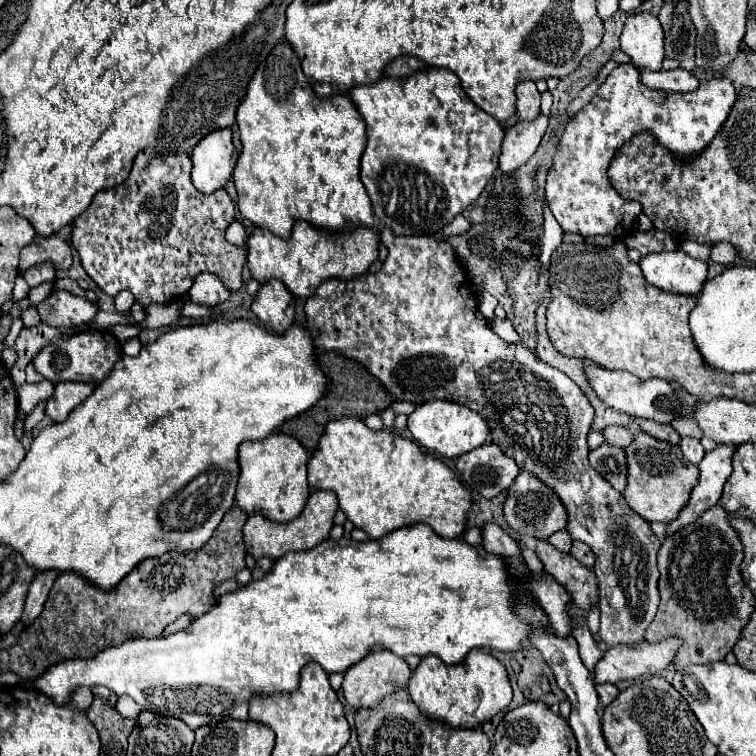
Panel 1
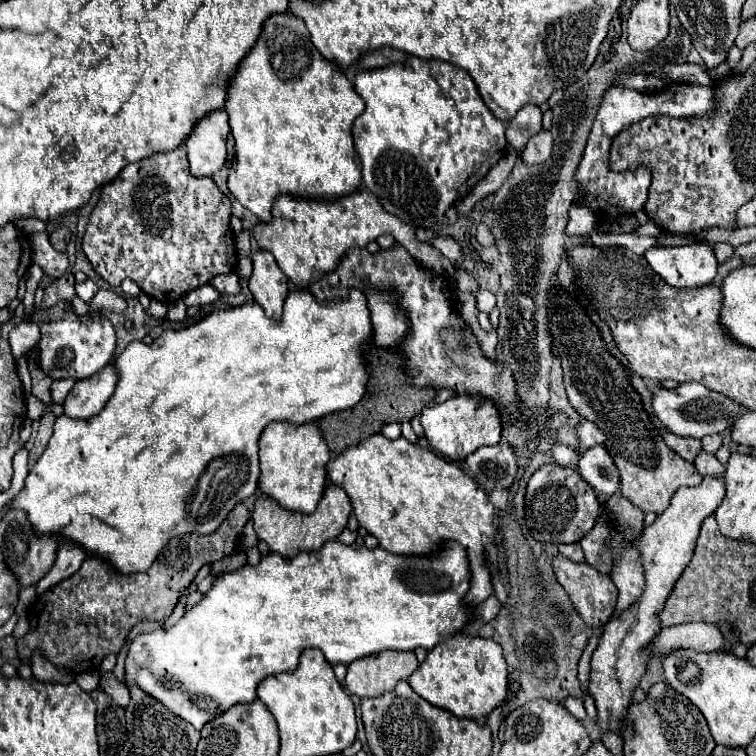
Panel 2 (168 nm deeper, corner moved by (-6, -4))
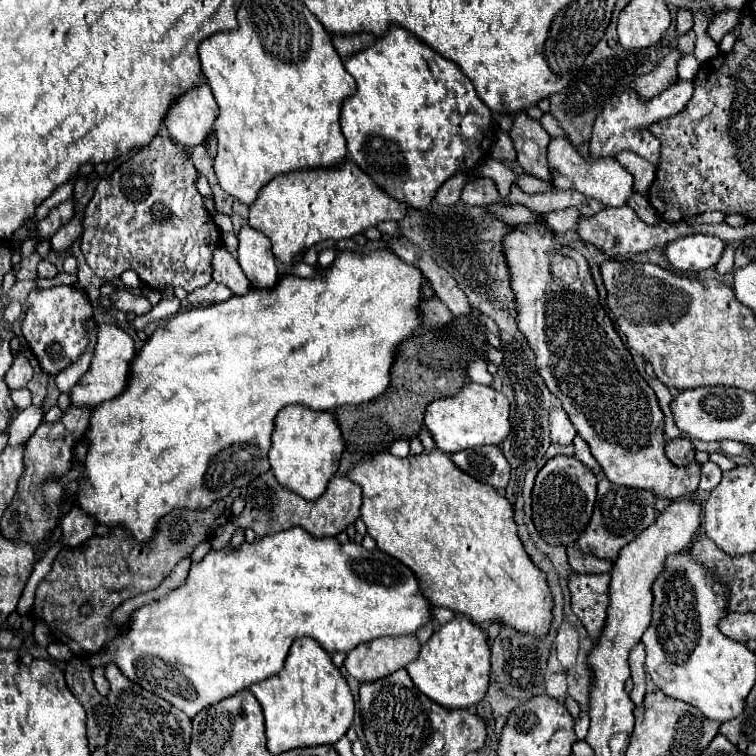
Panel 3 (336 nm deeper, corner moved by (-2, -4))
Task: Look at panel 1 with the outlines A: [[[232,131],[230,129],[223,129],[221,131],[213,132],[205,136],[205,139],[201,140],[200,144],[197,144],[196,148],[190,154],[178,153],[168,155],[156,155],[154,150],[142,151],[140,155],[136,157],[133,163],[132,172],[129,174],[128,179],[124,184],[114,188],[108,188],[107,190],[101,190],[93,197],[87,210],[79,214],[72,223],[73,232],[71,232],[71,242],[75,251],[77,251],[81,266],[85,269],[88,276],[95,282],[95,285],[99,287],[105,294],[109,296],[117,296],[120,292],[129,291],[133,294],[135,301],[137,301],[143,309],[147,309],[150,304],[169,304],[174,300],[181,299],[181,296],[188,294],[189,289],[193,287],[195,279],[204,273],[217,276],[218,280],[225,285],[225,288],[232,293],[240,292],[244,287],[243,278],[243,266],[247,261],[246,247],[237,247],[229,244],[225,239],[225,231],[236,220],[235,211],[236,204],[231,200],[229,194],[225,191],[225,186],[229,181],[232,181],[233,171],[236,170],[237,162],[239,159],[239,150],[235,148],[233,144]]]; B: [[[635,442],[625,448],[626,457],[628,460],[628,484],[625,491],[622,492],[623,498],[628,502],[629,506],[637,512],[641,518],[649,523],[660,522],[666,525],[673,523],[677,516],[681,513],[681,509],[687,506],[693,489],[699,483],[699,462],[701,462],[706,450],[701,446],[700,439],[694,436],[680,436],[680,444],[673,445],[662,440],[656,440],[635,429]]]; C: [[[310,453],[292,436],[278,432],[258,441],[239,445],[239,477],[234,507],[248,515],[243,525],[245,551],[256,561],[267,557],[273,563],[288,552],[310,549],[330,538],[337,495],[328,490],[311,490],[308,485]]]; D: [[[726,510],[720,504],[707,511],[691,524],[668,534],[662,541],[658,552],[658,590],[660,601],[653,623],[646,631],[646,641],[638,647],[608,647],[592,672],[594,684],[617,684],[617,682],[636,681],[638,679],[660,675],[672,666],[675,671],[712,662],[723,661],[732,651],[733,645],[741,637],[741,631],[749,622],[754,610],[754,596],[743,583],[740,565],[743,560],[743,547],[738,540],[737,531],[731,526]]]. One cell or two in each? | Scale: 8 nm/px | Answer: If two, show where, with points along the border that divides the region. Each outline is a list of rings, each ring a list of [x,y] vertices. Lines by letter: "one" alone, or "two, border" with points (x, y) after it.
A: two, border (190, 154), (192, 164), (190, 179), (194, 186), (206, 194), (224, 189)
B: two, border (678, 445), (682, 455), (697, 465)
C: two, border (311, 490), (302, 509), (289, 521), (272, 521), (258, 512), (248, 515)
D: two, border (645, 641), (656, 643), (668, 638), (677, 638), (681, 642), (672, 657), (671, 665)

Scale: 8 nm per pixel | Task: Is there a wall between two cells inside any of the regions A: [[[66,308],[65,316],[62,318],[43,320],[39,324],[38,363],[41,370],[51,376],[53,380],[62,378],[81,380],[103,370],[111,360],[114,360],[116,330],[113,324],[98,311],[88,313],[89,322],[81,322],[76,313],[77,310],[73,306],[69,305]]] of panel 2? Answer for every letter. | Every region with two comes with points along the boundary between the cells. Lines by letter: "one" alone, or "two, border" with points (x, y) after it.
A: one

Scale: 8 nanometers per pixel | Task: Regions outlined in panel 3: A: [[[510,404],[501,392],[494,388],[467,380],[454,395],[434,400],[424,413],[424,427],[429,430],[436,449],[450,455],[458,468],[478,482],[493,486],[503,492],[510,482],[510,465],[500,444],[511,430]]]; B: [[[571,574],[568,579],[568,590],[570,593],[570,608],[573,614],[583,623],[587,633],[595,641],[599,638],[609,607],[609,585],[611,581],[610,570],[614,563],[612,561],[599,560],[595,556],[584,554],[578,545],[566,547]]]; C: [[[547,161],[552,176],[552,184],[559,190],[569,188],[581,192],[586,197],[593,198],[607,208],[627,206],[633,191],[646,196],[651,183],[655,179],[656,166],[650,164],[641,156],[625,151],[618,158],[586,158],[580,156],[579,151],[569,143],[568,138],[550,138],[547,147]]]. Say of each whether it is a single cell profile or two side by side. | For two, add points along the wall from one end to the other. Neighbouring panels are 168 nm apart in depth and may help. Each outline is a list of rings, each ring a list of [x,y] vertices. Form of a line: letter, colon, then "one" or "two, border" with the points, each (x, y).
A: two, border (499, 445), (475, 445), (450, 455)
B: two, border (572, 571), (582, 573), (607, 571), (609, 573)
C: two, border (617, 158), (618, 162), (633, 178), (632, 186), (634, 188)

